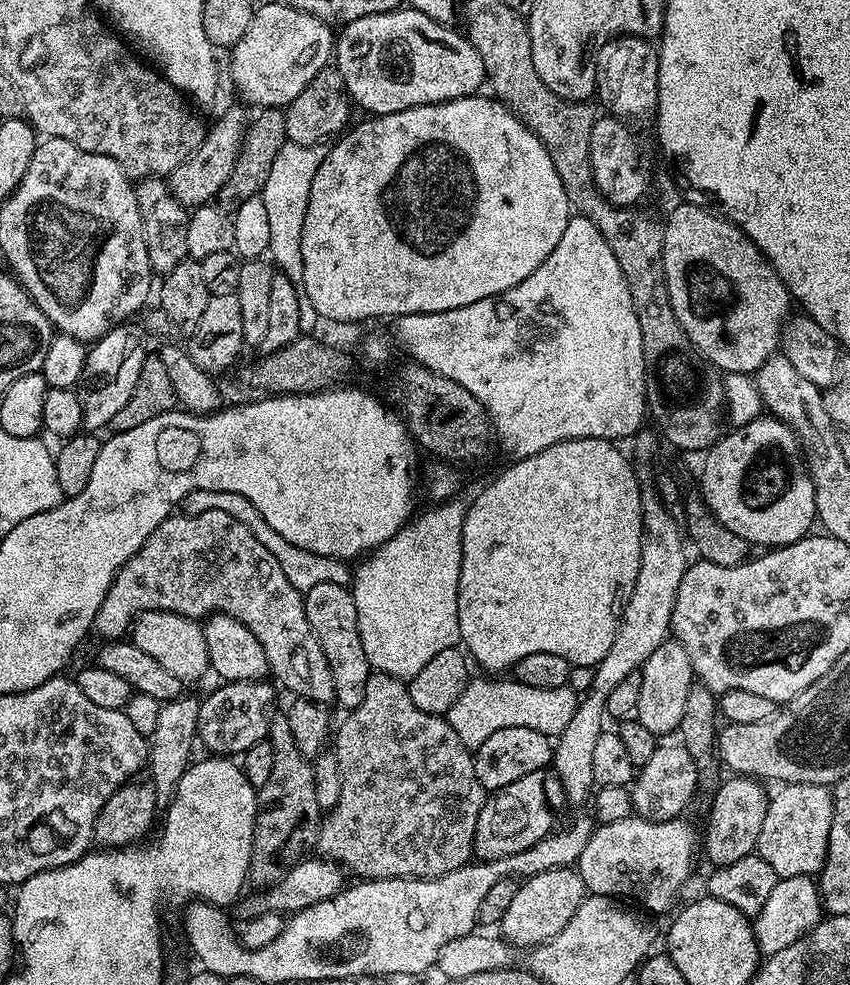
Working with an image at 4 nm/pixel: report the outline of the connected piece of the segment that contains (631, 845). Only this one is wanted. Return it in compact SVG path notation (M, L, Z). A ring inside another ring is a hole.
M635 814L621 818L619 822L606 822L605 824L597 823L590 834L590 842L586 842L585 848L582 849L582 854L576 859L575 869L579 872L585 889L594 896L610 896L613 898L621 898L620 896L629 896L632 900L637 900L640 904L645 904L652 912L664 912L676 899L681 899L684 891L684 883L687 880L693 879L692 863L696 860L696 852L698 856L698 828L692 824L687 824L684 818L675 820L644 820Z

